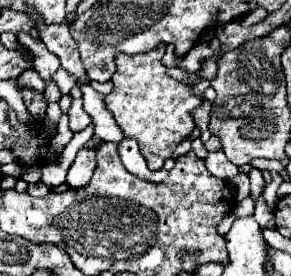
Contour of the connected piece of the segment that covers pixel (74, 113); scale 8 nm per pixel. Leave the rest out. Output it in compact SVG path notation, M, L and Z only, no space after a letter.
M74 99L72 101L72 105L68 109L68 117L70 117L70 129L72 131L82 131L92 123L90 115L82 107L82 99Z

